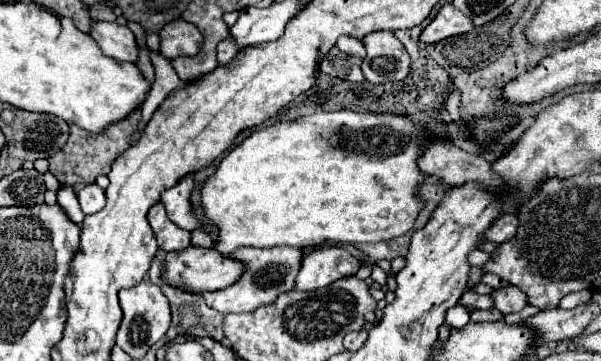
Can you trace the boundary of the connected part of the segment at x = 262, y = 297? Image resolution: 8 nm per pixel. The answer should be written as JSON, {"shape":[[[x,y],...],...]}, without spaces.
{"shape":[[[278,246],[278,248],[242,248],[238,250],[238,256],[248,256],[248,270],[244,272],[244,276],[218,292],[204,292],[204,300],[210,308],[222,312],[222,314],[230,314],[230,312],[250,312],[254,308],[258,308],[260,304],[268,304],[274,302],[274,298],[282,292],[292,290],[294,286],[294,278],[300,270],[300,260],[302,260],[302,248],[292,248],[292,246]]]}

